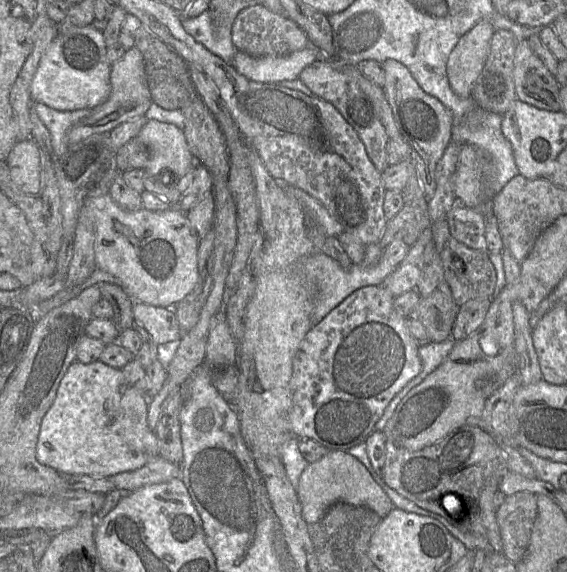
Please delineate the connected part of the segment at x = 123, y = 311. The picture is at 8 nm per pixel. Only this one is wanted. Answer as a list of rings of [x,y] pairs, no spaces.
[[[104,282],[99,284],[101,298],[108,300],[113,308],[113,322],[118,332],[133,328],[135,324],[133,313],[133,299],[124,289],[114,283]]]

